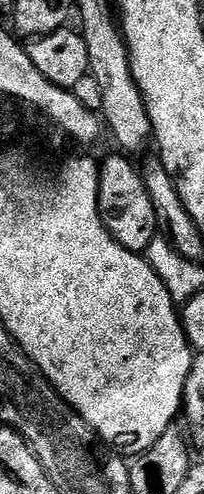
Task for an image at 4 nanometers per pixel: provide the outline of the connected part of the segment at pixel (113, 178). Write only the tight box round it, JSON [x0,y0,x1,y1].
[97,152,159,254]

